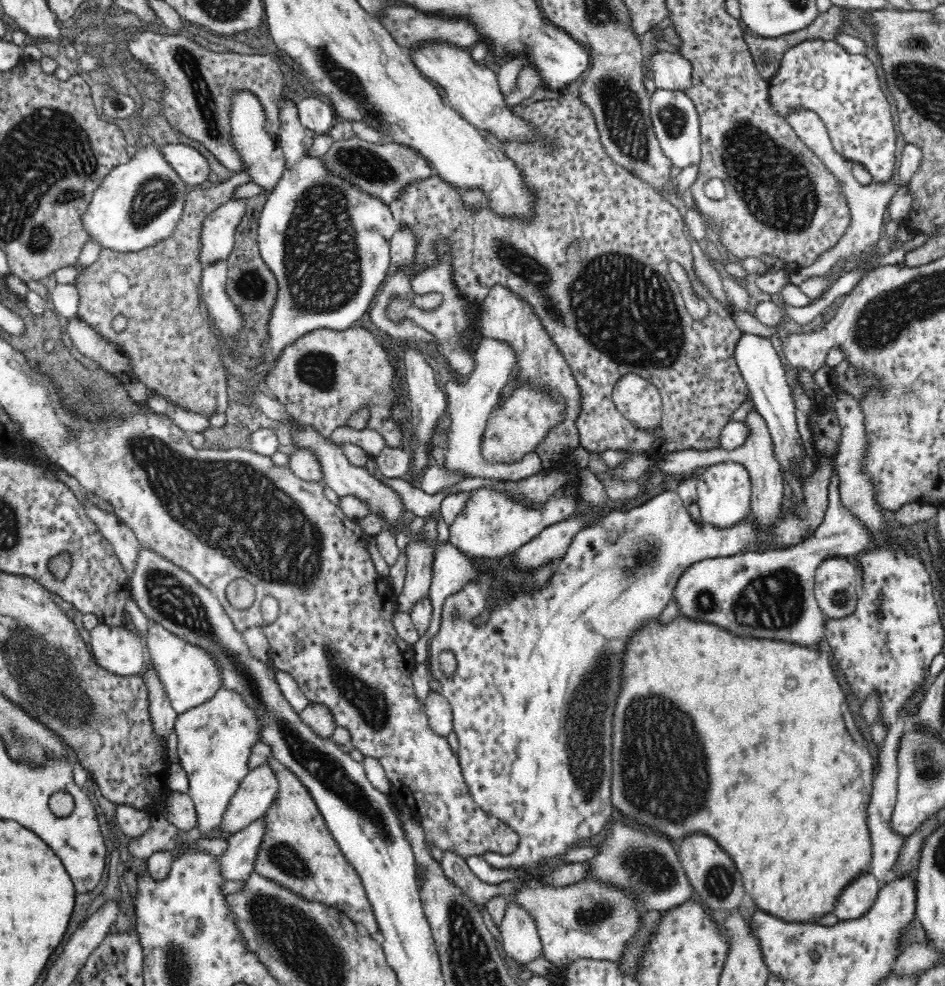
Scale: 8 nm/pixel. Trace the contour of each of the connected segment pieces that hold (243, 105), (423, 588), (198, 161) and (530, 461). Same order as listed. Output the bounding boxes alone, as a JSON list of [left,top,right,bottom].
[[231,96,287,189],[394,544,430,615],[158,141,209,186],[444,339,544,481]]

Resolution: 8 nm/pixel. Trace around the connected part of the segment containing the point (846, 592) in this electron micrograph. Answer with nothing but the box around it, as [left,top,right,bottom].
[815,557,859,619]

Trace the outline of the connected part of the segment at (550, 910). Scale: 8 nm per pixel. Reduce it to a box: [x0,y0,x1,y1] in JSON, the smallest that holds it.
[517,879,639,969]

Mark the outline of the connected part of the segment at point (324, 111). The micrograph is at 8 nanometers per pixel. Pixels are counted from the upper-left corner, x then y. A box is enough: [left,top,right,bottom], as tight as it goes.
[295,97,332,135]

